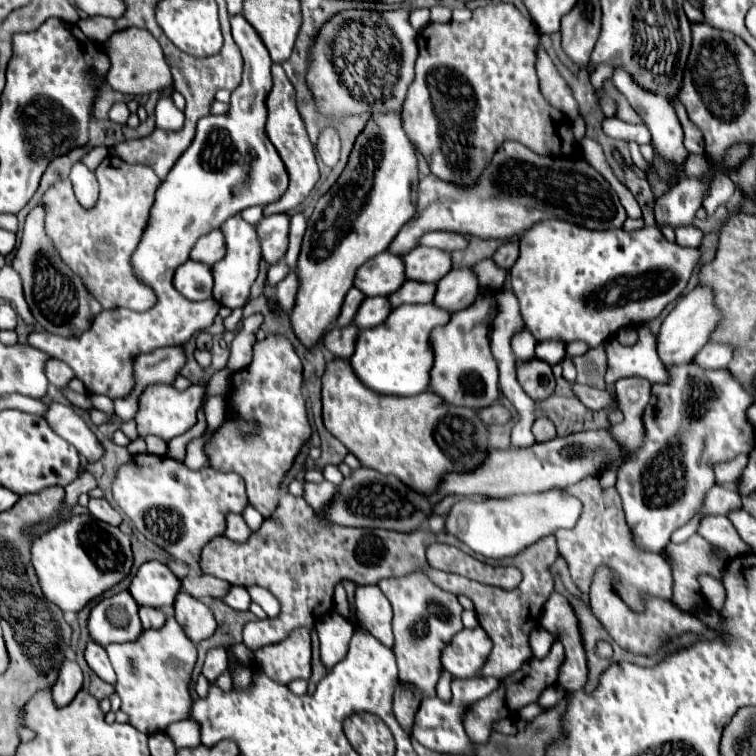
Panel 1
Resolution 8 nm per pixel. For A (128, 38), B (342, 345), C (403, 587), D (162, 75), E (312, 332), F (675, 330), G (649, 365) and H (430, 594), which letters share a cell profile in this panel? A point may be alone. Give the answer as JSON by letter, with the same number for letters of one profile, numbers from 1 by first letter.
{"A":1,"B":2,"C":3,"D":1,"E":4,"F":5,"G":6,"H":3}

